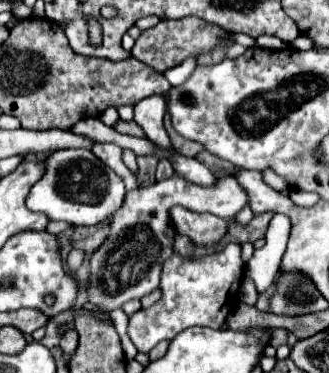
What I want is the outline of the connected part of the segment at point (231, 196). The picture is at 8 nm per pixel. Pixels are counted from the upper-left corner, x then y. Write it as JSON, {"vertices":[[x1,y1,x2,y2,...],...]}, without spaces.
{"vertices":[[173,173,165,181,129,191,125,203,121,205,121,211,111,217,109,239,91,257,93,281,89,287,89,301,111,311,131,299,141,299,143,295,157,289,161,263,169,259,173,251,175,229,169,219,171,207,183,205,189,211,213,213,223,219,233,219,247,203,249,201,245,199,245,191,241,191,241,185,235,183,233,177,223,177,217,179,211,187,201,187]]}

